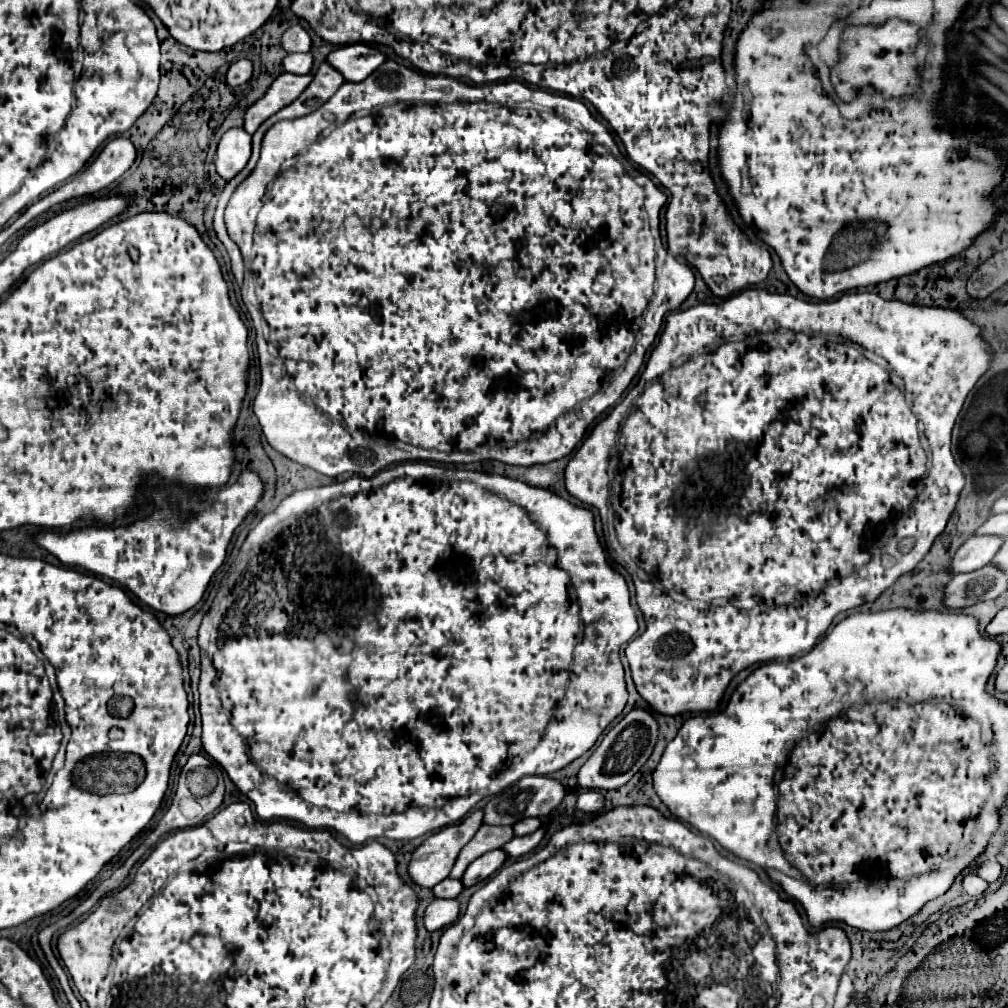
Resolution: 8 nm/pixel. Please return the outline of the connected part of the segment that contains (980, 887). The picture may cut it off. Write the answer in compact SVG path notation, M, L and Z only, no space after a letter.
M966 875L964 877L964 889L966 889L968 895L980 897L988 889L988 883L982 877L978 877L978 875Z

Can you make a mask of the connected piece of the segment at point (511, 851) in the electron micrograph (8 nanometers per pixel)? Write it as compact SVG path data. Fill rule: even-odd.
M544 823L538 831L534 831L534 833L530 833L530 835L514 837L514 839L512 839L510 843L506 843L502 849L504 849L510 857L522 857L522 855L528 855L528 853L532 853L532 851L540 845L540 841L544 839L546 831L548 831L548 825Z

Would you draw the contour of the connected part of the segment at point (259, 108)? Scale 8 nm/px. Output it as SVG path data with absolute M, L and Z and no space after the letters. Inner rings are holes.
M282 73L272 83L272 87L268 89L268 93L262 99L258 99L252 107L248 107L244 129L252 135L270 115L274 115L282 107L290 105L310 83L312 83L312 75L310 73L306 73L306 75Z

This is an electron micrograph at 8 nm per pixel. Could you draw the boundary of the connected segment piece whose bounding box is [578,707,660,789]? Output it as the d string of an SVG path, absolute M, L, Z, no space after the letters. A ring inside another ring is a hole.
M634 707L628 715L624 715L602 739L598 749L590 755L590 759L582 765L578 773L580 787L586 789L618 789L626 785L640 767L648 761L648 757L654 751L654 745L658 741L658 721L652 711L644 707Z

